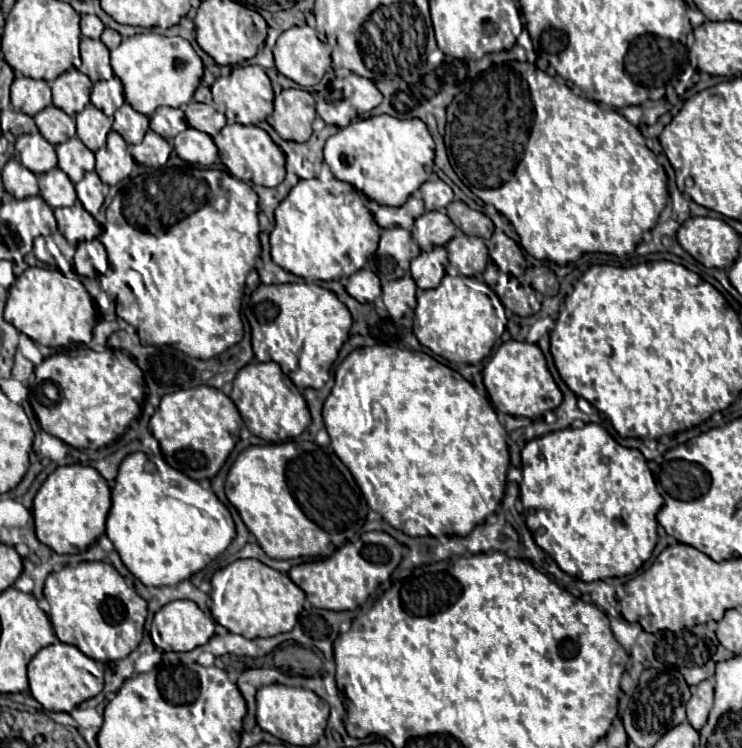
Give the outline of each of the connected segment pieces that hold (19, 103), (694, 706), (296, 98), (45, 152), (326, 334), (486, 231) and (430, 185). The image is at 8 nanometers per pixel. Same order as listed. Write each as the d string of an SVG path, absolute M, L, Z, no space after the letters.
M22 74L16 76L12 86L12 106L18 112L24 112L28 116L36 116L42 108L52 104L50 86L44 80L26 78Z
M704 680L692 688L692 698L686 704L686 712L688 712L688 722L696 730L700 730L706 724L712 702L714 702L714 682L712 680Z
M282 90L274 100L274 112L272 112L272 124L274 130L292 142L306 142L312 134L312 122L316 118L314 98L306 90Z
M22 134L16 140L16 156L34 174L48 172L56 166L54 146L42 134Z
M310 282L260 284L250 296L250 306L254 314L250 328L256 360L278 362L298 388L322 388L352 326L352 316L338 296Z
M454 200L448 206L448 216L468 236L478 236L478 238L488 240L492 236L492 232L494 232L494 224L492 224L492 220L488 216L484 216L478 210L468 208L460 200Z
M442 180L426 182L420 188L420 194L422 194L422 200L424 200L424 208L426 210L446 210L446 206L454 198L452 188L446 182L442 182Z

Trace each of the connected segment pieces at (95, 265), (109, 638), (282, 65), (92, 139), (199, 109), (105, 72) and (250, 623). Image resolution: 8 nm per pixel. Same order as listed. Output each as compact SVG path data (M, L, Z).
M98 239L80 243L73 261L76 273L86 278L98 278L109 268L106 250Z
M80 562L52 572L46 578L44 598L50 604L48 614L58 640L76 646L98 662L126 658L142 640L148 616L146 600L140 598L108 562Z
M296 26L280 34L276 46L274 46L274 60L278 72L282 72L286 78L294 80L300 86L314 86L322 80L330 66L330 48L318 40L316 30L310 26Z
M88 104L80 114L76 114L76 130L78 138L96 152L100 146L106 144L106 134L111 131L113 117L108 117L96 106Z
M212 93L208 96L210 96L210 102L194 100L193 96L193 100L186 106L184 114L186 114L189 126L200 132L206 132L210 136L216 136L227 124L227 117L225 112L222 113L216 109Z
M82 38L80 55L82 60L80 71L88 74L92 82L108 80L114 76L112 66L110 66L110 52L100 40Z
M254 558L236 560L230 566L218 570L212 576L210 598L210 612L214 620L226 630L240 634L248 640L290 632L304 604L304 592L286 574Z

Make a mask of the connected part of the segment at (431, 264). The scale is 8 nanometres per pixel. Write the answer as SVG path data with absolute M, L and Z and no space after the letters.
M438 246L432 252L422 252L418 258L414 258L410 272L418 288L436 288L446 274L446 266L446 248Z

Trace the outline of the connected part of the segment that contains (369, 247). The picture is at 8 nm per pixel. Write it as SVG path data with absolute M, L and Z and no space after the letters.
M318 178L300 180L276 208L274 220L276 224L270 232L272 260L280 268L312 282L340 280L354 274L378 248L380 226L362 202L360 192L338 178L330 182L320 182Z

